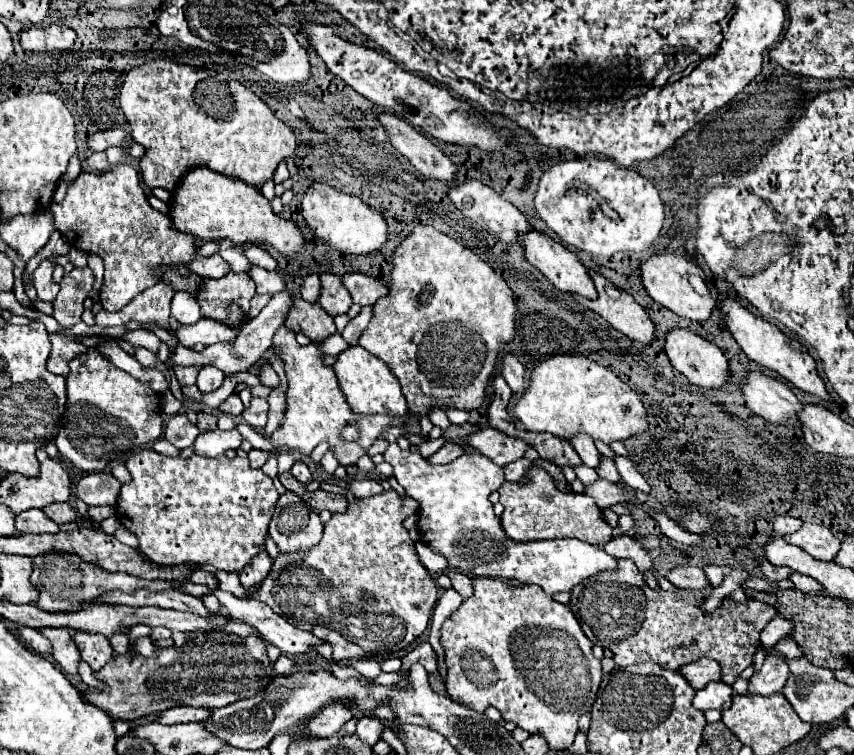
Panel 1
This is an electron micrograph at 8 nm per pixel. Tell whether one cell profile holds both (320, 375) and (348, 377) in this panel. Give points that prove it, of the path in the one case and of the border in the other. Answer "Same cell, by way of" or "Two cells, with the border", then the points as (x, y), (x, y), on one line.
Two cells, with the border (332, 367), (340, 388), (354, 412), (406, 416)

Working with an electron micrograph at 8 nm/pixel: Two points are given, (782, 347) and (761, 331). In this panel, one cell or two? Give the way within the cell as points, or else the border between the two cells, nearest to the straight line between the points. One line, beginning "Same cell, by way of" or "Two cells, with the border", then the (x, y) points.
Same cell, by way of (768, 340)

